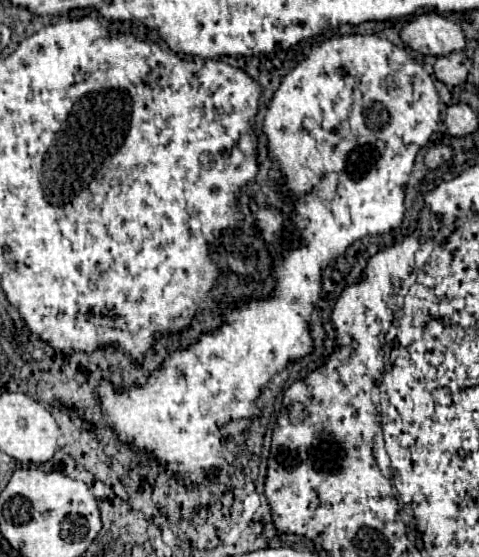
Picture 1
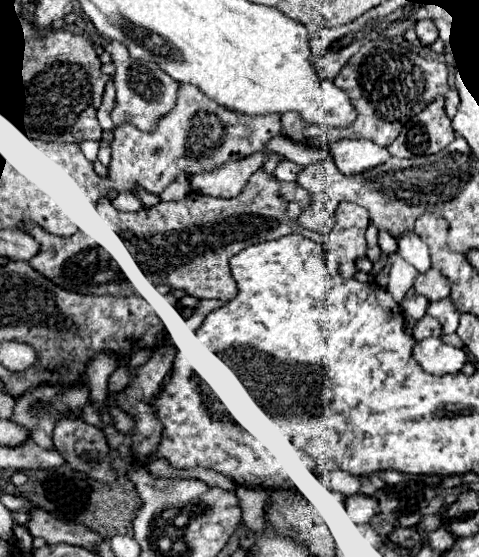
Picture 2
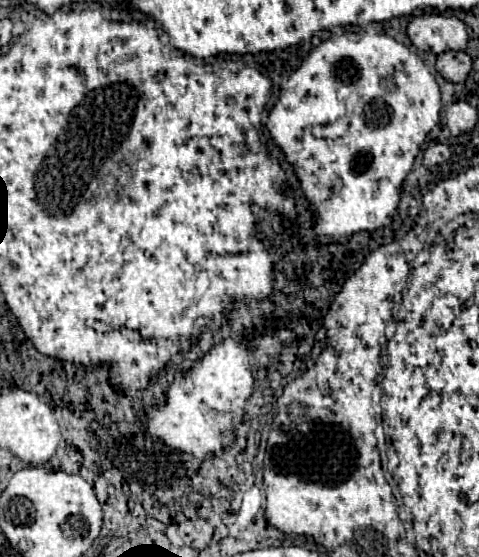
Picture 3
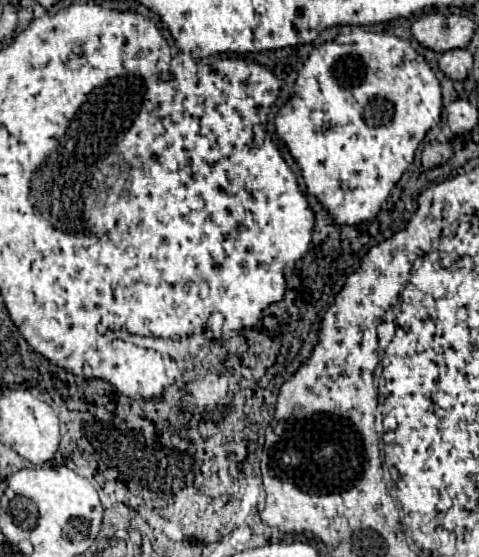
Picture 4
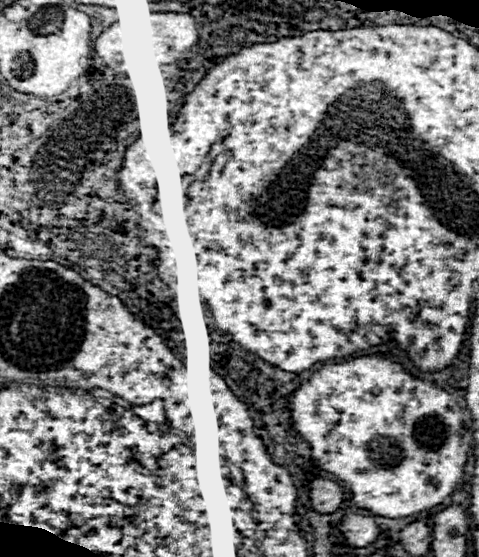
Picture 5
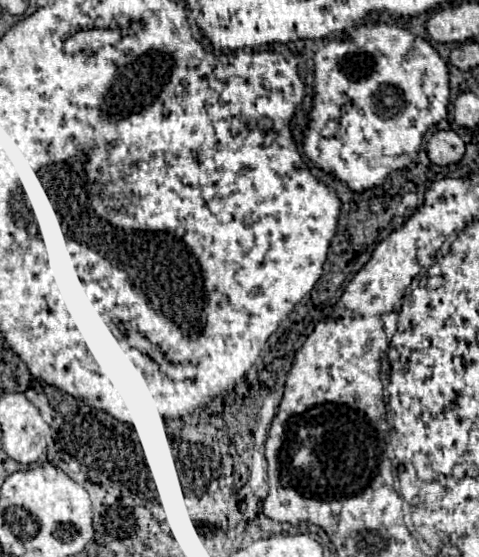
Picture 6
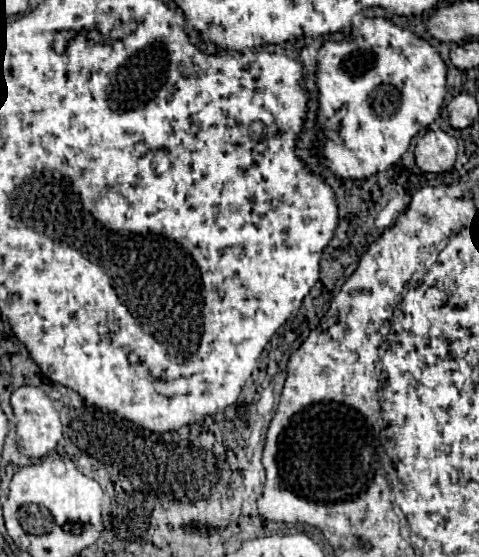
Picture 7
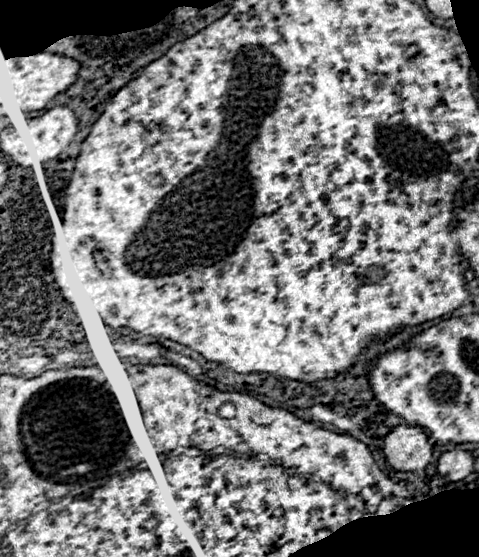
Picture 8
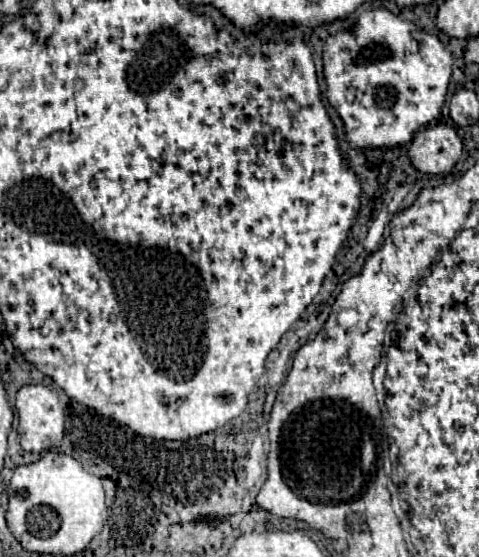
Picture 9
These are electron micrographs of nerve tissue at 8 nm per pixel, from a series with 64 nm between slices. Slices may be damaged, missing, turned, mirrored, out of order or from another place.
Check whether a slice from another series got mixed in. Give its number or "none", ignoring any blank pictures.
2

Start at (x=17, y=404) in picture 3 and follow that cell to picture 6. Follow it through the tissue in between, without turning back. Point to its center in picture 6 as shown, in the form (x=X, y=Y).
(x=25, y=435)

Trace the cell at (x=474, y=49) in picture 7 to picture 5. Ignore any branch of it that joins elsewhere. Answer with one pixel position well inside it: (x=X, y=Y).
(x=416, y=536)

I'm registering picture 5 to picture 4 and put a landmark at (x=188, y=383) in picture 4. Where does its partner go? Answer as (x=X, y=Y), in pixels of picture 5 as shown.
(x=139, y=207)

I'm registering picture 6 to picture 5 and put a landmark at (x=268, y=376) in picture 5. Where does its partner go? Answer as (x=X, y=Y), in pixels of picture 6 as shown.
(x=343, y=231)

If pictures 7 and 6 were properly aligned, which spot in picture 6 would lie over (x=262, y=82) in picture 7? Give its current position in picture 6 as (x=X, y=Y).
(x=268, y=79)

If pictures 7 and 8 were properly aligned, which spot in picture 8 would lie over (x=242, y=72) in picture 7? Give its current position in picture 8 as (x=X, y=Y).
(x=432, y=242)

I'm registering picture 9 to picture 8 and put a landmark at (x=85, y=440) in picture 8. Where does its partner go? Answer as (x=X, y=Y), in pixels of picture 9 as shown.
(x=340, y=443)

